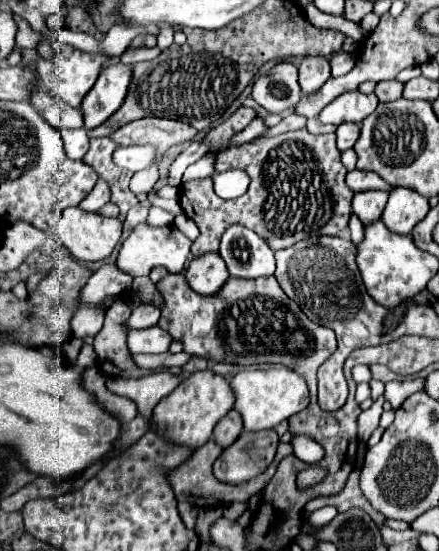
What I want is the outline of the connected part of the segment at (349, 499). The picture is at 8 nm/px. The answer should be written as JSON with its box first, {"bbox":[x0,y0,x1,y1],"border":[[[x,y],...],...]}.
{"bbox":[305,467,385,525],"border":[[[357,467],[351,471],[351,475],[349,475],[349,479],[347,479],[347,485],[343,487],[341,493],[337,493],[337,495],[333,495],[333,497],[317,497],[317,499],[311,499],[311,501],[305,505],[305,507],[307,507],[307,515],[309,515],[311,511],[319,509],[319,507],[325,507],[325,505],[333,505],[333,507],[337,507],[339,511],[347,511],[347,509],[351,509],[351,507],[359,507],[359,509],[367,511],[369,517],[371,517],[377,525],[383,525],[383,523],[385,523],[385,515],[373,511],[373,509],[369,507],[371,503],[363,497],[363,493],[361,493],[361,489],[359,489],[359,469],[357,469]]]}

